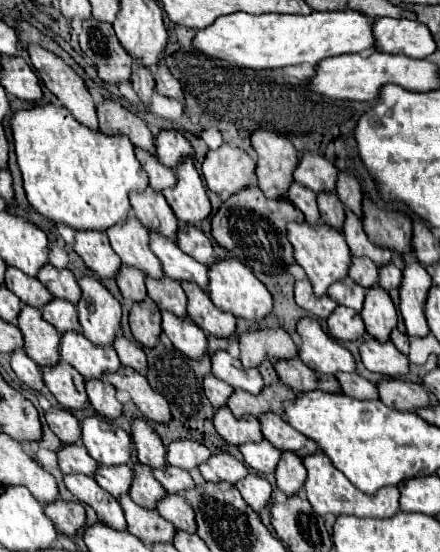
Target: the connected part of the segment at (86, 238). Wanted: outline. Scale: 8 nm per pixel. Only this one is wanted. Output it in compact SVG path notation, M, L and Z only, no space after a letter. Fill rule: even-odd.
M76 230L74 250L98 276L114 278L118 274L122 262L112 250L106 234L98 234L94 230Z

